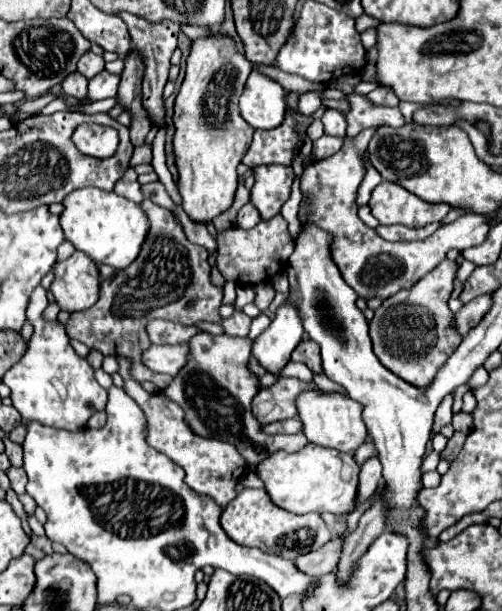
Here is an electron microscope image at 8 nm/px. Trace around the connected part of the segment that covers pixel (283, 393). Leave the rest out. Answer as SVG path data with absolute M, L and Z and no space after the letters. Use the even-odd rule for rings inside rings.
M279 377L269 389L261 389L253 397L253 415L261 425L291 419L297 415L295 401L303 391L321 393L315 383L305 383L295 377Z

